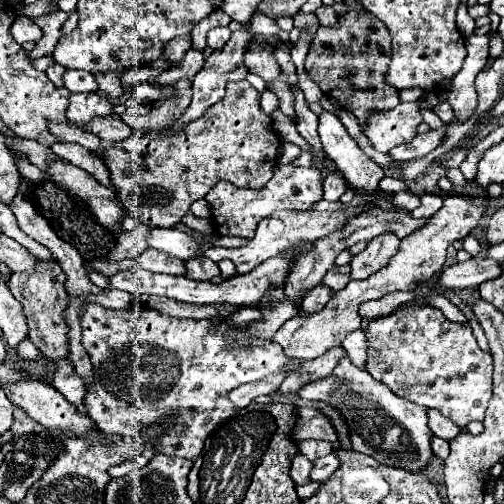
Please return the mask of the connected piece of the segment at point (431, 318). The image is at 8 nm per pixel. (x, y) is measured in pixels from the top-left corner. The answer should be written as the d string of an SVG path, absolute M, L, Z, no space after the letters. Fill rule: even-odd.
M406 304L388 316L372 320L366 328L366 342L366 370L396 396L436 408L460 428L472 420L484 420L486 404L492 398L493 361L478 346L470 326L446 320L438 308L428 304Z

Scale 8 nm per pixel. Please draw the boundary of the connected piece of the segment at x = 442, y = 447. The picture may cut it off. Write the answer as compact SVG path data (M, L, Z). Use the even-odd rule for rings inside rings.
M434 436L434 438L432 438L432 450L434 450L434 454L436 454L438 458L442 458L442 460L446 460L446 458L448 458L448 454L450 454L448 442L446 442L446 440L442 440L442 438L438 438L438 436Z

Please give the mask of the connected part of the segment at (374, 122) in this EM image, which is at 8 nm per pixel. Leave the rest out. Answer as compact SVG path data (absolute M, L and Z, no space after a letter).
M402 102L396 108L368 118L366 136L378 152L390 152L398 144L406 144L416 136L416 128L422 122L416 102Z

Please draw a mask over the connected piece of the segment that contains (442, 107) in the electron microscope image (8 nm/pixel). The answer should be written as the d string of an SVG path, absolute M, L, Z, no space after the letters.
M446 101L436 105L433 108L433 111L444 122L444 124L449 124L454 118L452 107Z

